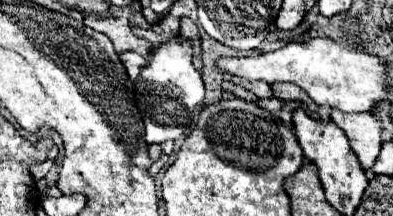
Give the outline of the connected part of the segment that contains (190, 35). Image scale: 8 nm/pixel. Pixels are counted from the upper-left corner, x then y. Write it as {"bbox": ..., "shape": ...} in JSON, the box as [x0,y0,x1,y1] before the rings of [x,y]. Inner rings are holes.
{"bbox":[180,17,202,69],"shape":[[[184,17],[182,19],[182,29],[180,29],[180,35],[186,39],[186,41],[192,41],[192,47],[194,47],[194,67],[196,69],[202,69],[202,57],[200,57],[200,33],[198,33],[198,27],[192,19]]]}

